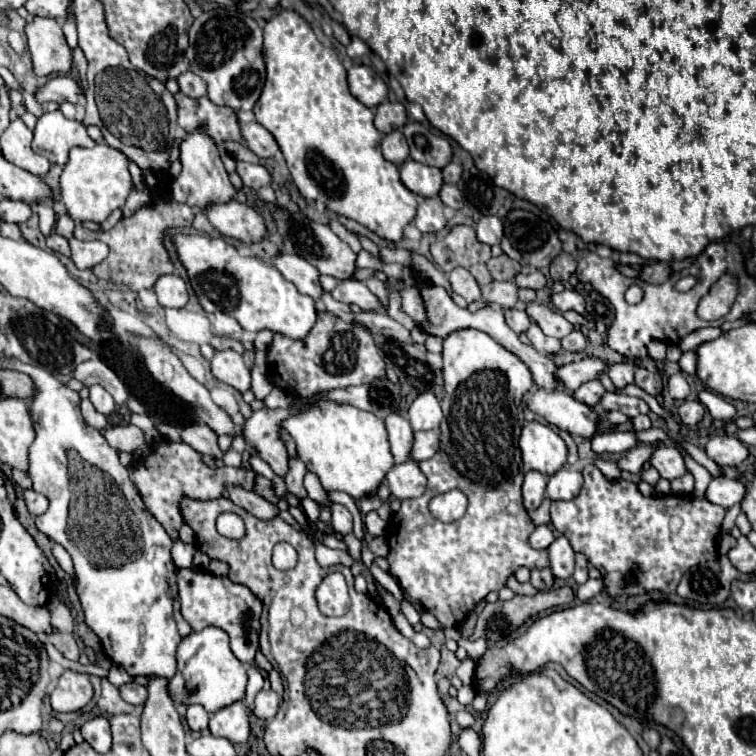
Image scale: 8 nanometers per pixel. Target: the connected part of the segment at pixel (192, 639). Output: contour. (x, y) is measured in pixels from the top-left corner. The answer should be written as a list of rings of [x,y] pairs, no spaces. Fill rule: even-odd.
[[[209,626],[201,632],[191,632],[177,646],[177,672],[169,680],[167,690],[175,704],[201,704],[207,712],[217,712],[245,696],[247,666],[237,662],[229,650],[229,636],[225,630]]]

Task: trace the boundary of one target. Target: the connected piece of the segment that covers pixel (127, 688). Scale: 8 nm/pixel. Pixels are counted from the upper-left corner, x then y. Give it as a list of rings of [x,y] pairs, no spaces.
[[[129,682],[129,684],[119,686],[119,694],[121,694],[121,698],[123,698],[125,702],[135,704],[135,706],[141,706],[141,704],[145,702],[145,698],[147,698],[145,686],[135,684],[135,682]]]

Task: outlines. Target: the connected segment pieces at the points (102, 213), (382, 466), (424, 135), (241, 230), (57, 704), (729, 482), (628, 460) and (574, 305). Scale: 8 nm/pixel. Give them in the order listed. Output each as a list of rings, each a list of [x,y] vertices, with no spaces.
[[[97,144],[95,148],[73,148],[59,178],[61,200],[67,208],[67,214],[75,222],[103,222],[115,208],[125,206],[125,200],[133,190],[127,162],[129,160],[125,154],[107,144]]]
[[[293,396],[293,408],[297,408],[297,414],[285,418],[281,426],[291,434],[299,458],[305,462],[309,472],[317,474],[325,490],[341,490],[355,500],[377,490],[393,466],[387,430],[381,418],[355,406],[329,402],[317,396]]]
[[[409,120],[401,132],[407,138],[413,160],[423,162],[427,166],[435,166],[435,168],[443,168],[449,164],[451,146],[447,138],[433,134],[427,126],[413,120]]]
[[[235,198],[233,202],[209,206],[209,210],[203,210],[203,214],[223,236],[231,236],[243,242],[257,242],[267,232],[261,214]]]
[[[65,670],[51,692],[51,706],[55,712],[81,710],[93,697],[93,686],[87,674]]]
[[[713,478],[707,488],[707,500],[713,504],[719,504],[723,508],[731,508],[745,496],[745,486],[741,480],[733,478]]]
[[[637,446],[637,448],[631,448],[629,452],[625,452],[625,454],[617,460],[617,466],[619,466],[621,470],[625,470],[625,472],[637,474],[637,472],[643,468],[643,464],[649,460],[651,452],[653,452],[653,446]]]
[[[563,290],[559,294],[551,294],[549,302],[559,310],[559,312],[567,312],[567,310],[575,310],[579,314],[585,316],[585,298],[577,292],[577,290]]]

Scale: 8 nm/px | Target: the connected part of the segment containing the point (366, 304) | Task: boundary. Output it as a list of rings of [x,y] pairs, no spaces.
[[[343,280],[333,290],[331,296],[345,304],[357,304],[361,310],[379,310],[379,300],[371,294],[371,290],[359,280]]]

